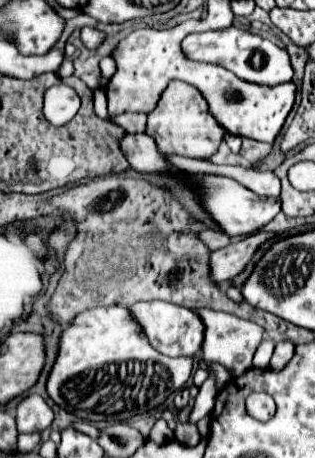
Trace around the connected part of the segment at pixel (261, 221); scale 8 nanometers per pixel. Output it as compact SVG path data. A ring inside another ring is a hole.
M193 175L189 177L195 181L201 191L203 191L203 205L211 213L211 217L221 225L221 229L227 235L251 235L257 233L261 227L265 227L279 211L281 211L281 201L279 199L263 199L249 191L247 187L239 185L231 177L221 177L221 175Z

